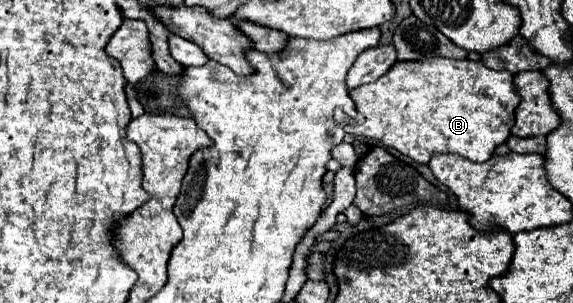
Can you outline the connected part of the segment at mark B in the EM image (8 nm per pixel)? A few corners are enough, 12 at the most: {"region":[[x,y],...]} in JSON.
{"region":[[482,60],[396,62],[344,130],[486,162],[520,96]]}

